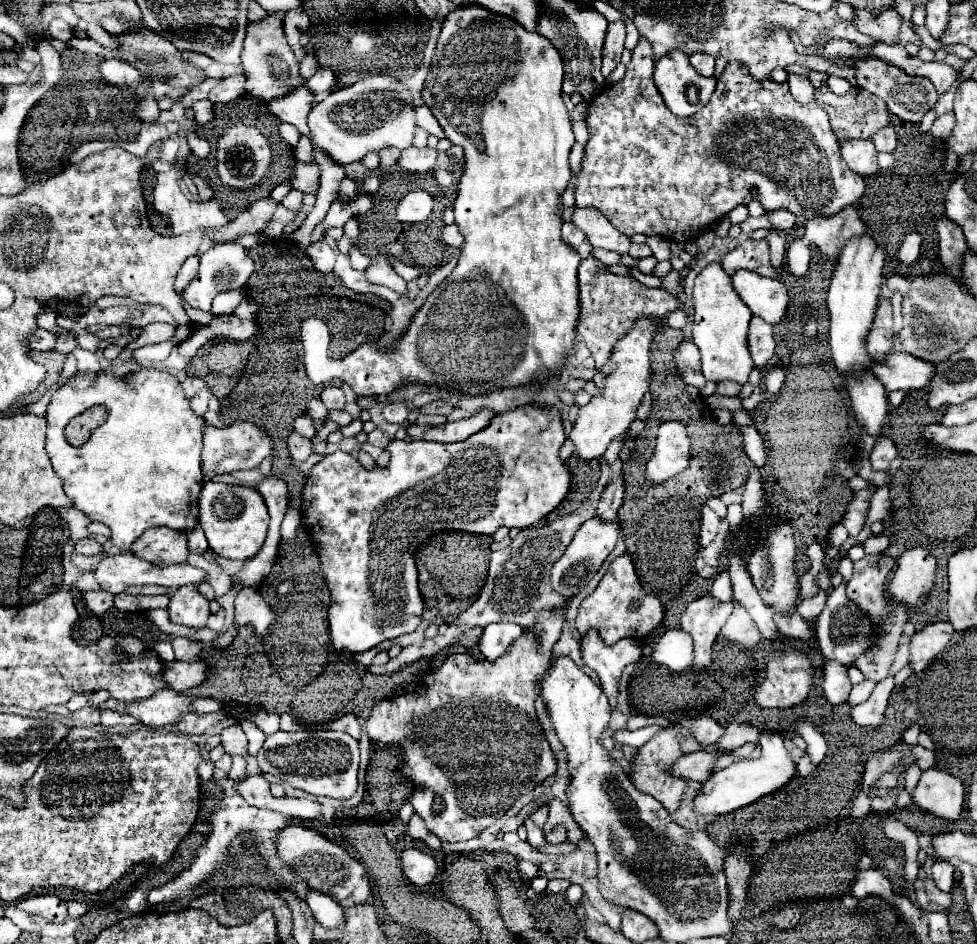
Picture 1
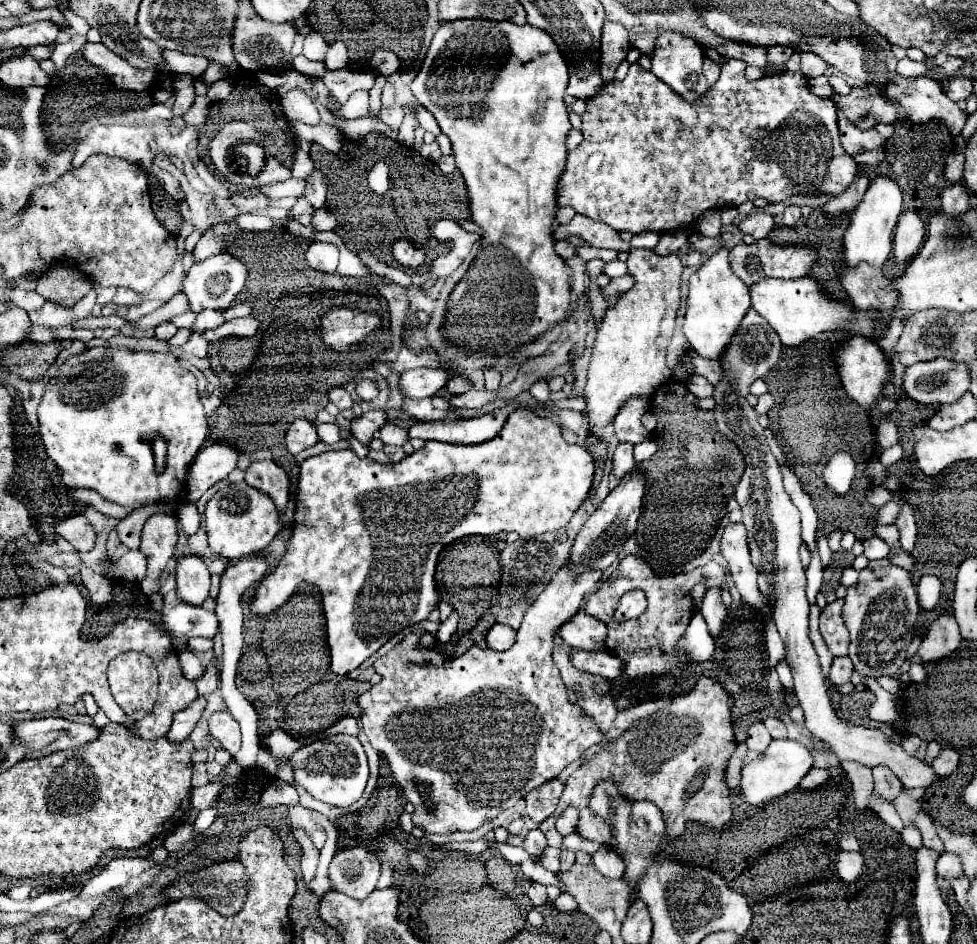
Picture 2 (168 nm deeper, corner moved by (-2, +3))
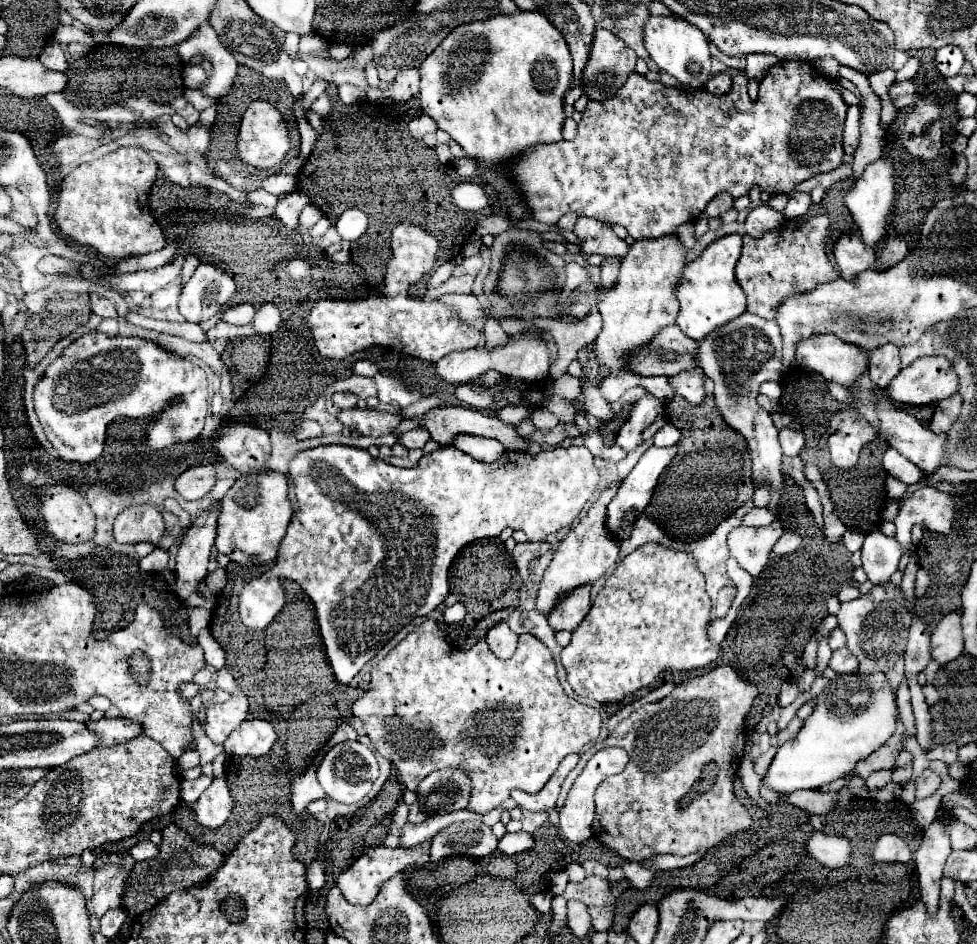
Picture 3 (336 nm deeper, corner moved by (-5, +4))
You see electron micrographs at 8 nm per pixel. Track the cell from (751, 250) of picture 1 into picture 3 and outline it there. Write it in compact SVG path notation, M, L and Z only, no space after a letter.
M818 214L804 224L782 224L766 232L764 238L752 238L744 234L742 256L736 264L736 280L746 294L748 312L766 320L774 320L778 306L790 296L810 292L818 284L840 278L838 266L830 262L824 248L828 238L828 226L828 216Z

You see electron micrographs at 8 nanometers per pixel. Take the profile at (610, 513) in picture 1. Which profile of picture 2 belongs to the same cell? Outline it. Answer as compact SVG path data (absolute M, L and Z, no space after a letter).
M619 443L613 455L613 477L625 479L635 469L633 459L633 445L631 443Z

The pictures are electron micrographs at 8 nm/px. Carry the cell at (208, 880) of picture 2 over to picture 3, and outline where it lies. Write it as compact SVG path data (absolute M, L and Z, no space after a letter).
M178 818L170 824L166 824L160 834L162 834L162 842L158 846L160 852L150 860L136 862L134 868L130 870L128 880L126 880L124 894L120 898L122 900L120 906L128 912L130 918L144 914L158 900L162 900L162 896L166 896L174 890L182 890L182 888L188 888L188 886L194 886L198 882L208 880L222 866L222 860L226 860L226 856L216 852L210 844L194 842L190 838L190 834L186 832L186 828L180 828Z

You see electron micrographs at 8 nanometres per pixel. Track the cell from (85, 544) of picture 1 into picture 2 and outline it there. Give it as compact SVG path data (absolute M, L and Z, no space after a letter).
M83 515L63 519L57 525L57 533L65 537L77 551L91 551L95 547L95 531Z

